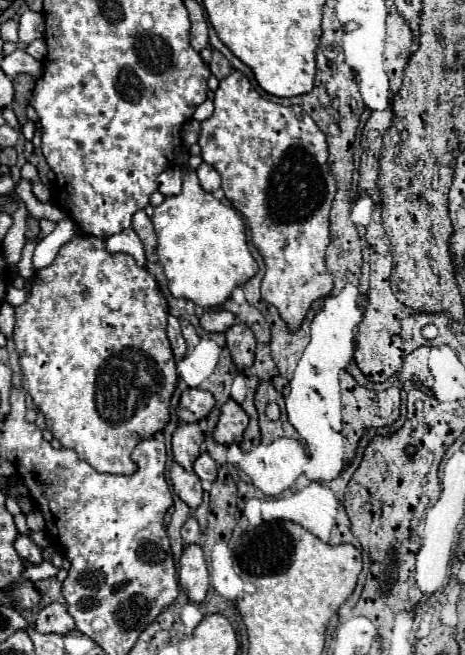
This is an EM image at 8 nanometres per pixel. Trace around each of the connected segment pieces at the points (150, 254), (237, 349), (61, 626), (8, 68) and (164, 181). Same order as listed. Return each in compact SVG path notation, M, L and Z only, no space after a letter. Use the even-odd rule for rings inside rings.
M137 211L133 215L133 229L135 229L135 233L141 237L141 241L145 245L147 261L157 261L157 235L155 235L153 223L145 215L145 211Z
M235 323L227 333L227 349L231 353L233 363L237 365L239 371L247 369L253 365L253 355L255 355L255 339L253 331L245 323Z
M51 603L47 607L43 607L37 615L37 623L35 629L39 633L57 633L57 635L65 635L71 629L75 629L75 621L73 617L69 617L67 607L63 603Z
M15 49L11 55L7 55L1 61L1 69L9 77L15 77L19 73L29 73L33 79L39 79L43 75L43 63L31 57L25 49Z
M171 167L169 171L163 171L159 177L157 177L157 185L159 185L159 191L163 195L177 195L181 191L181 169L179 167Z

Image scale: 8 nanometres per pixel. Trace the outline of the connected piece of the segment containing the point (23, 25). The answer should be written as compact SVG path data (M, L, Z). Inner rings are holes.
M25 11L19 19L19 43L29 45L35 39L41 39L45 33L45 19L43 13Z

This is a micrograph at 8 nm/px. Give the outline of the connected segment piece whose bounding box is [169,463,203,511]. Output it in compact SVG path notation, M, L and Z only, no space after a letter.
M179 463L171 465L169 475L171 475L175 493L191 507L191 511L195 511L203 501L203 489L201 489L201 481L197 479L197 475L187 473Z

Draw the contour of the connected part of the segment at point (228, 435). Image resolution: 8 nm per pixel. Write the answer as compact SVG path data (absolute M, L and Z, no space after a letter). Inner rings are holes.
M229 399L227 403L223 403L221 407L221 415L219 415L219 423L215 427L215 441L217 443L239 443L243 437L243 431L249 423L247 413L241 409L239 403L235 403L233 399Z

